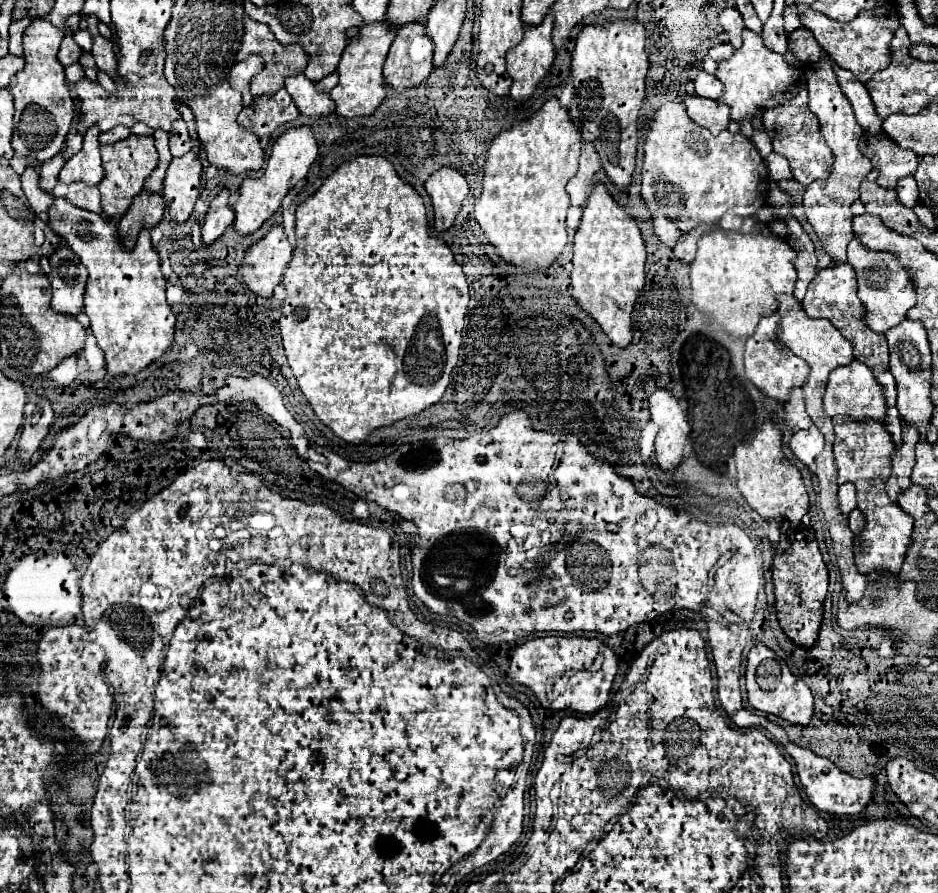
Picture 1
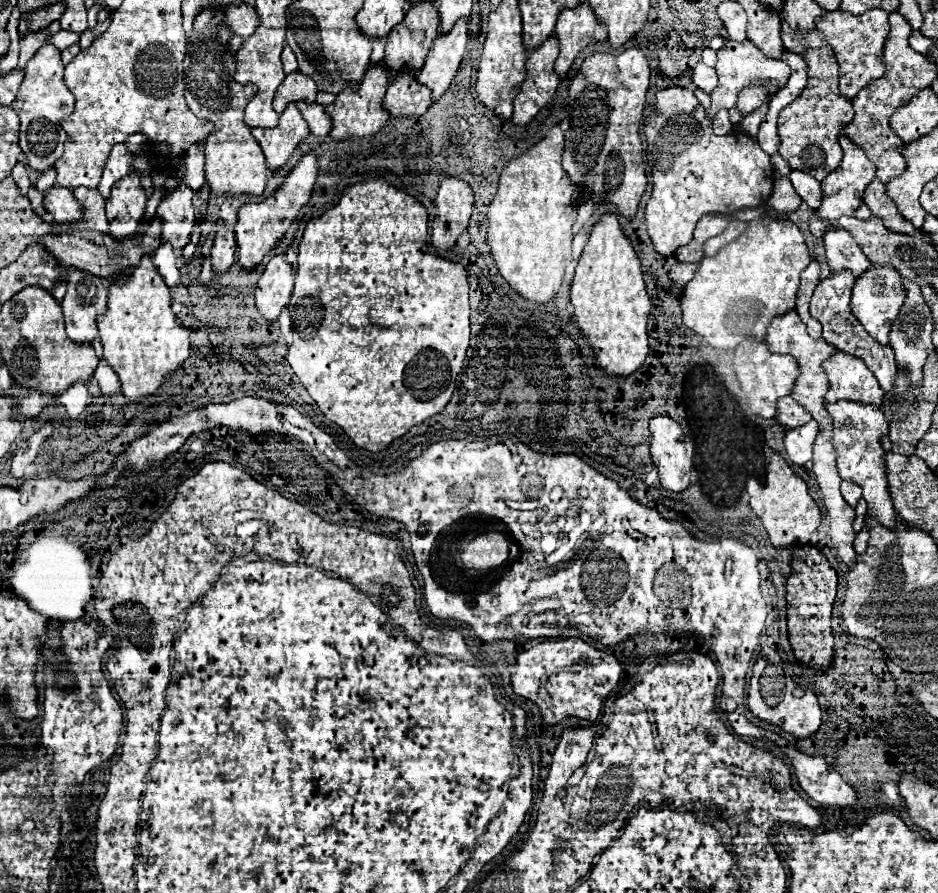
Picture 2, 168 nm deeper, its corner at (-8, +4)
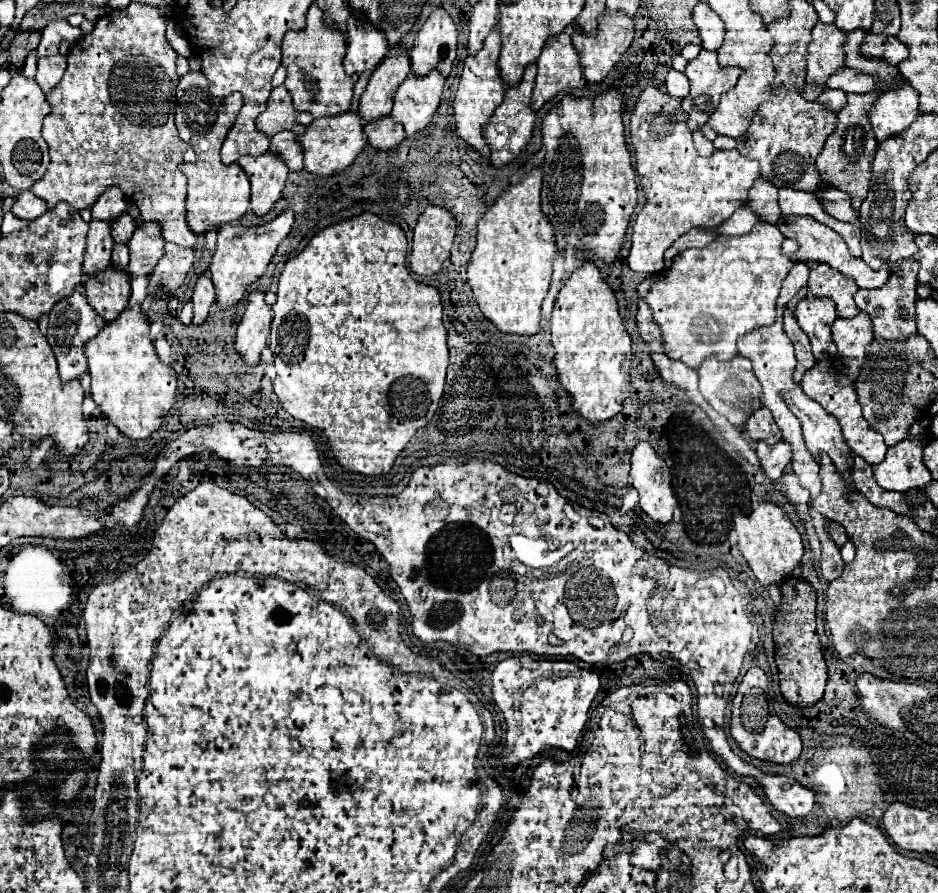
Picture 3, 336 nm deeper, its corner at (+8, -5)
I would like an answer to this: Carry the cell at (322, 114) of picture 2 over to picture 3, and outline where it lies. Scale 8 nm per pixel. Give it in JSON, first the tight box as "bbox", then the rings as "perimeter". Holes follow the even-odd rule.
{"bbox":[270,130,304,172],"perimeter":[[[288,130],[278,132],[278,134],[272,136],[272,140],[270,140],[270,152],[278,154],[284,160],[284,164],[288,166],[288,170],[292,170],[292,172],[302,170],[302,166],[304,166],[302,154],[300,154],[302,150],[300,150],[300,146],[296,142],[296,134],[292,134]]]}

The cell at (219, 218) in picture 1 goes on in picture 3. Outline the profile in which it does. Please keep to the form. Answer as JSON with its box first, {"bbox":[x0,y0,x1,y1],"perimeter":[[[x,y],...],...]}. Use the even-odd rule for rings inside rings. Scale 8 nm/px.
{"bbox":[192,276,216,324],"perimeter":[[[200,276],[196,286],[194,286],[194,294],[192,294],[192,304],[194,304],[194,318],[192,324],[204,324],[208,318],[208,310],[212,306],[216,298],[216,290],[212,286],[212,280],[208,276]]]}

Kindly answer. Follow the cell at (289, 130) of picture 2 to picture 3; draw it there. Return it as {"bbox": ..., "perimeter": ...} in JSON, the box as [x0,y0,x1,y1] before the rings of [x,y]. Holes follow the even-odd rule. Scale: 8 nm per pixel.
{"bbox":[238,152,288,216],"perimeter":[[[266,152],[262,156],[240,156],[238,166],[246,172],[252,184],[252,212],[256,216],[268,214],[282,196],[288,176],[286,164],[276,154]]]}

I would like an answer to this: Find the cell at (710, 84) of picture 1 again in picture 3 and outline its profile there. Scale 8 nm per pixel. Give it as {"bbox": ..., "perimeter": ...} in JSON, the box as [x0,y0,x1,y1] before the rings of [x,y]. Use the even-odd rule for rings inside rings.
{"bbox":[664,70,690,98],"perimeter":[[[670,70],[670,72],[666,74],[664,84],[666,84],[666,90],[668,90],[670,96],[674,96],[674,98],[686,98],[686,96],[688,96],[690,82],[688,82],[686,74],[676,72],[676,70]]]}

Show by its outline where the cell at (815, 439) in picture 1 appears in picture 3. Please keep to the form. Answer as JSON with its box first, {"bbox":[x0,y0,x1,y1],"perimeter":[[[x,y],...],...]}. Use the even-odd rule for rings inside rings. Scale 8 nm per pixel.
{"bbox":[754,442,792,480],"perimeter":[[[758,442],[754,450],[756,450],[756,456],[760,460],[764,474],[770,480],[778,480],[792,460],[792,452],[786,442],[778,442],[774,446],[768,446],[766,442]]]}

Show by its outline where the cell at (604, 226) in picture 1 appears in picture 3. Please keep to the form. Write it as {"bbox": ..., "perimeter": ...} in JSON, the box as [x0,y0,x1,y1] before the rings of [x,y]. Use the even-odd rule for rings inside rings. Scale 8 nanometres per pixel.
{"bbox":[552,262,630,424],"perimeter":[[[582,262],[582,268],[574,270],[570,280],[564,284],[564,288],[558,294],[554,312],[552,312],[552,346],[554,346],[554,366],[556,366],[556,378],[560,386],[568,392],[574,412],[584,418],[590,424],[600,424],[610,418],[614,418],[622,410],[622,402],[630,396],[630,334],[626,332],[626,326],[618,314],[616,296],[606,284],[606,280],[600,276],[598,268],[592,262]]]}

